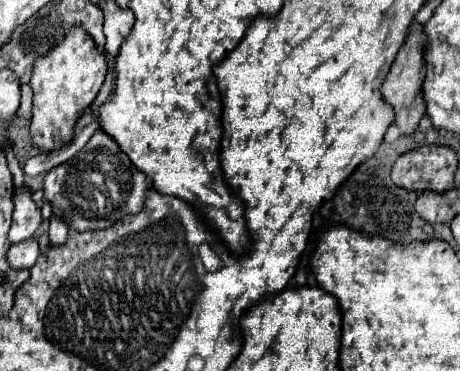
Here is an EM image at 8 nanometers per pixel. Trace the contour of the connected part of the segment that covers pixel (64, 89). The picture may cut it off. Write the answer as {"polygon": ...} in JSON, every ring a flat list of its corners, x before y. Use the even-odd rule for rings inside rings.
{"polygon":[[72,29,68,37,48,55,36,61,30,85,34,89,34,109,30,123,32,143,44,151,56,151,74,139,74,127,84,109,98,95,106,75,106,59,96,49,84,29]]}

